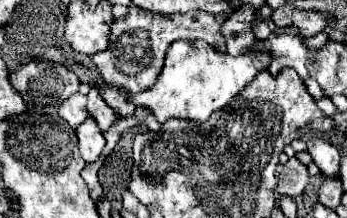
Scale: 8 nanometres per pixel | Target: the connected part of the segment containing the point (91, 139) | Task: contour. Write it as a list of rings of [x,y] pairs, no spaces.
[[[86,118],[86,122],[82,122],[76,128],[76,136],[78,136],[78,148],[80,148],[82,158],[86,162],[94,162],[104,148],[104,138],[96,122],[92,118]]]

